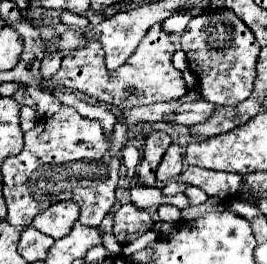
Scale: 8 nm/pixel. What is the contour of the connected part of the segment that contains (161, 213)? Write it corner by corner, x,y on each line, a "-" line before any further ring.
160,205
158,207
158,219
166,221
166,223
178,223
182,219
180,209
172,207
172,205

